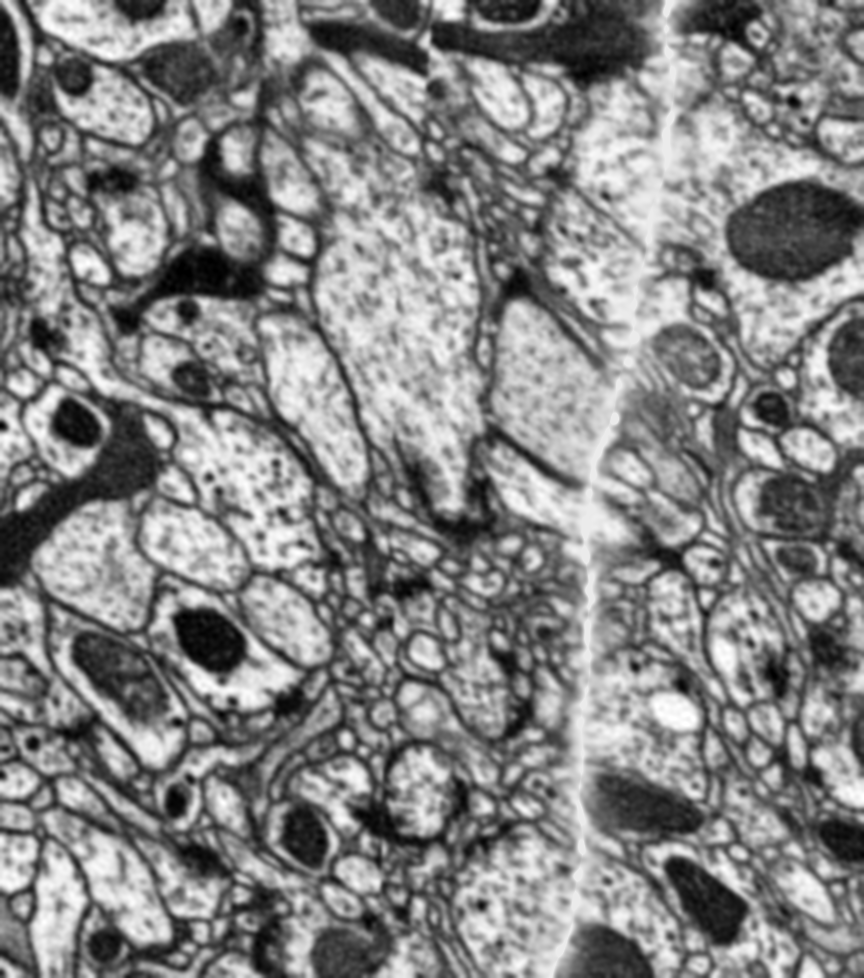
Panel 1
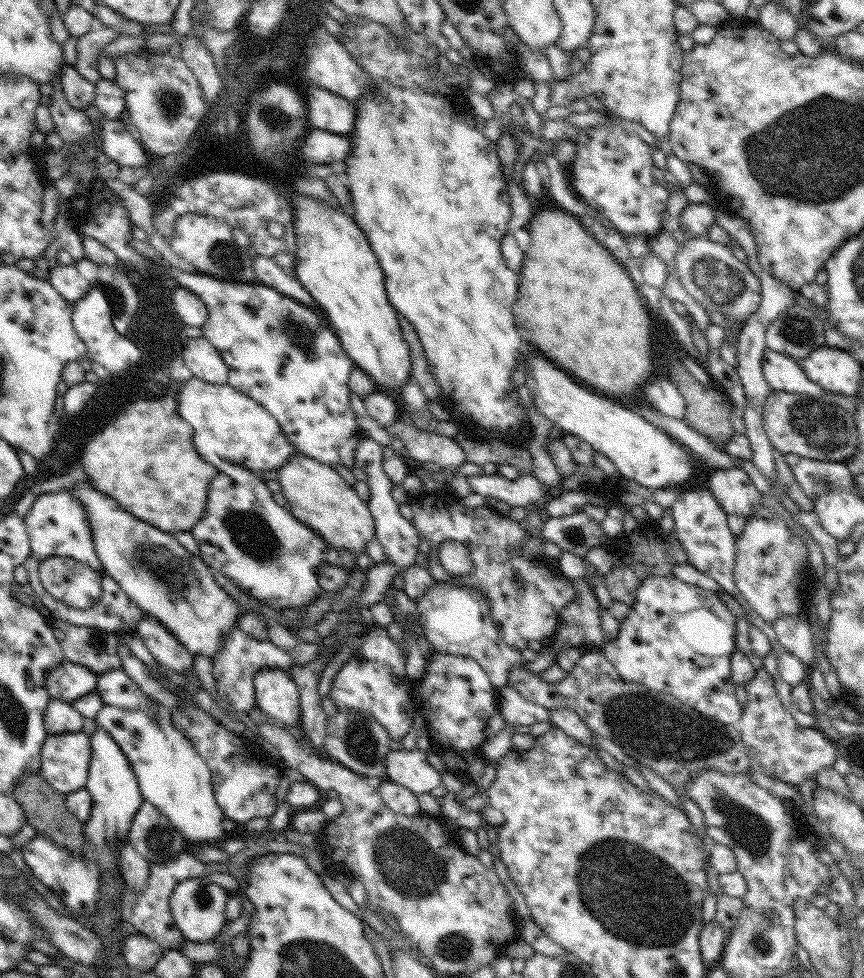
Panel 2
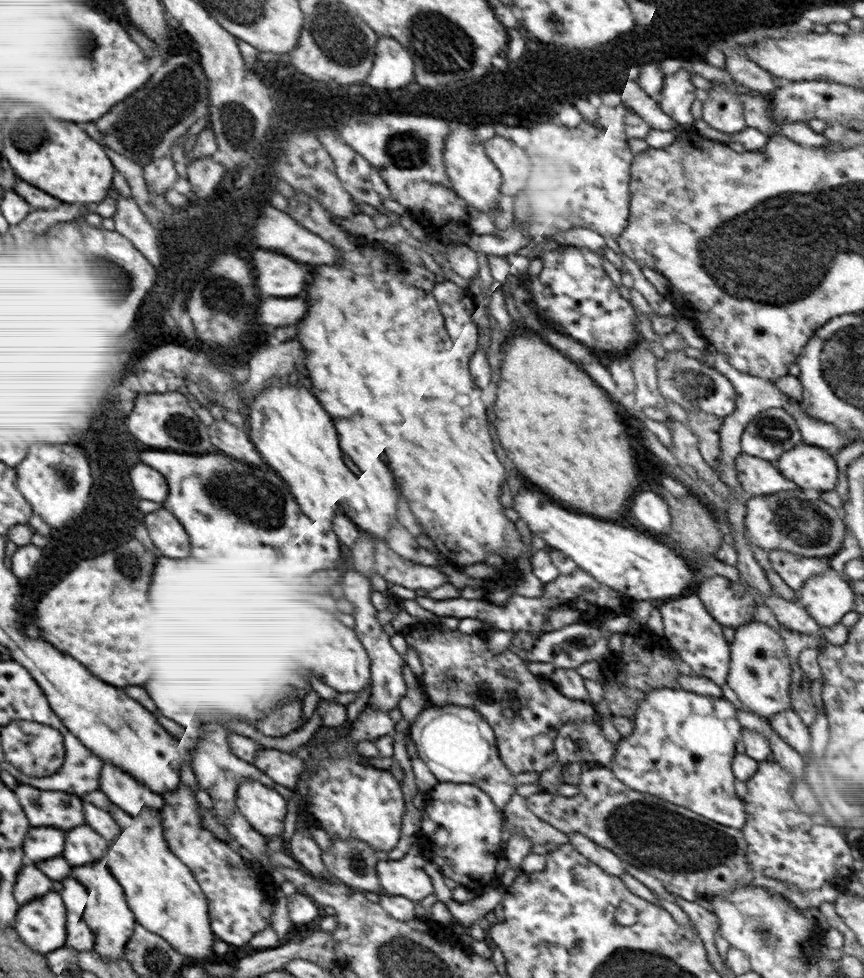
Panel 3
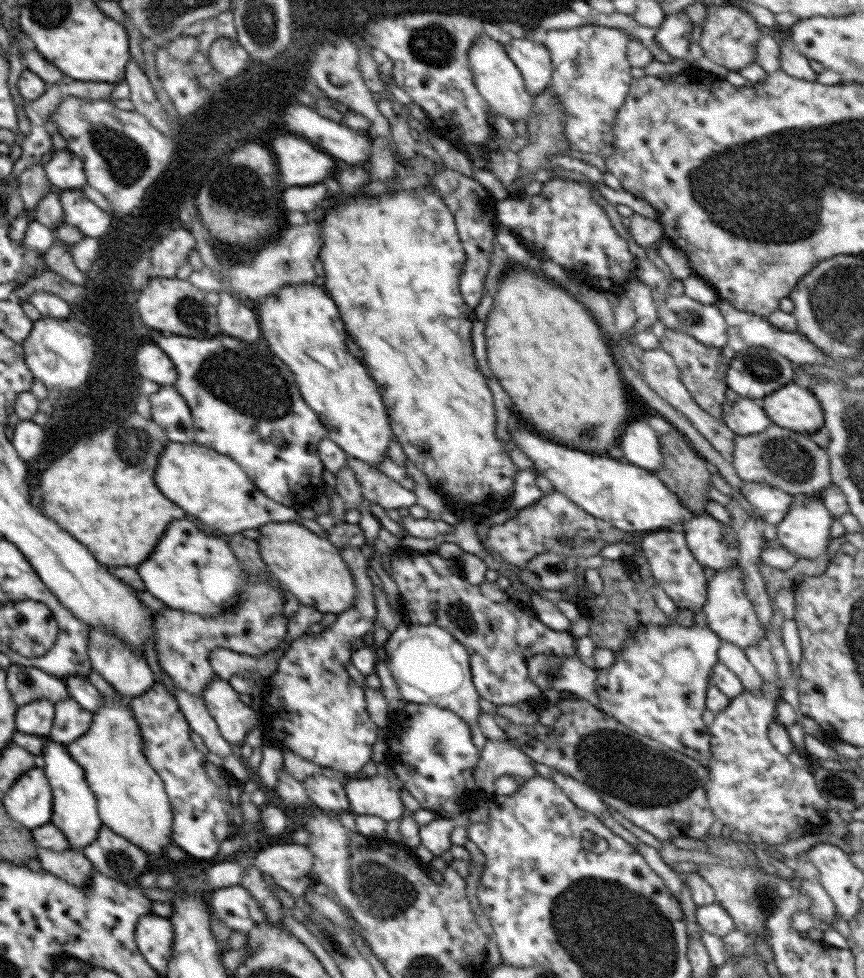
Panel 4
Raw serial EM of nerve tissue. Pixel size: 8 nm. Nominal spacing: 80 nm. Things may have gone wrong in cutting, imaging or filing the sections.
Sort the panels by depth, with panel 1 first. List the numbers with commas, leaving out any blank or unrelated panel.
1, 2, 3, 4

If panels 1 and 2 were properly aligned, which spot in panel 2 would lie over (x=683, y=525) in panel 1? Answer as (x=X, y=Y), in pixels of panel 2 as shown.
(x=711, y=448)

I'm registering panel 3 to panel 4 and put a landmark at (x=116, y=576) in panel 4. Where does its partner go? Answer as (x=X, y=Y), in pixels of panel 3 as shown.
(x=120, y=695)

